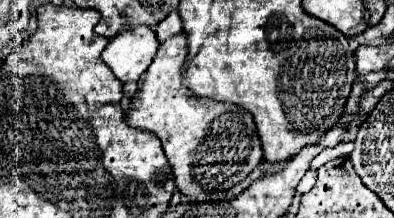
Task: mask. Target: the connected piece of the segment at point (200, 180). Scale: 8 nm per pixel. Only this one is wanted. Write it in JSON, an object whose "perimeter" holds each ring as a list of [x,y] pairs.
{"perimeter":[[[175,35],[159,45],[153,63],[138,81],[139,91],[131,103],[133,109],[127,111],[127,123],[135,129],[151,131],[161,139],[179,193],[191,201],[201,201],[241,183],[261,163],[263,151],[255,123],[245,109],[197,99],[181,83],[185,55],[185,35]]]}

